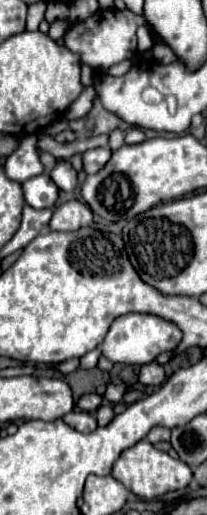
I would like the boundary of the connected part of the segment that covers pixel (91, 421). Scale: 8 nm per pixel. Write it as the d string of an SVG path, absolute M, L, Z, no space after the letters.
M71 411L63 417L63 421L71 427L75 427L77 431L81 433L91 433L97 429L97 419L93 413L87 413L87 411Z

